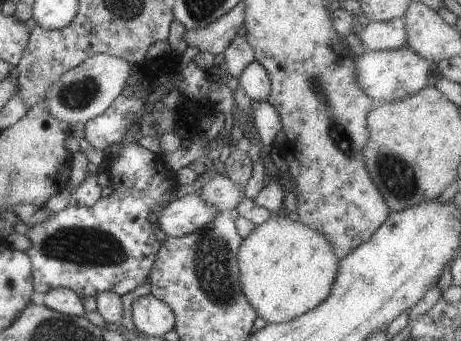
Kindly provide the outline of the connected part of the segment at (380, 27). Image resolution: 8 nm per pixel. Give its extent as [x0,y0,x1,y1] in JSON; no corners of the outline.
[357,19,406,50]

